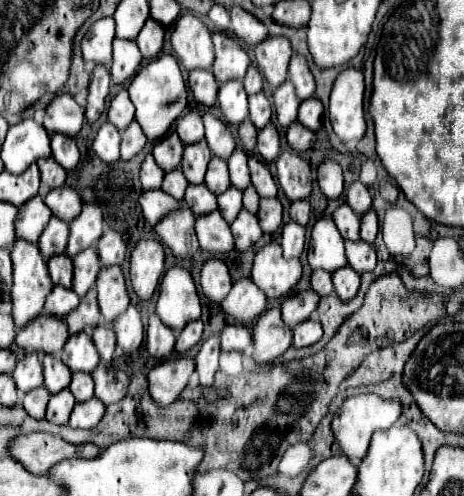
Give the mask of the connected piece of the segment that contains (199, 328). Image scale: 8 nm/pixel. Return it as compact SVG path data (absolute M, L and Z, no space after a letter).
M201 321L189 323L189 325L177 335L175 351L177 351L179 355L183 355L183 353L187 353L189 349L193 349L193 347L201 341L201 333L203 333L203 323L201 323Z

